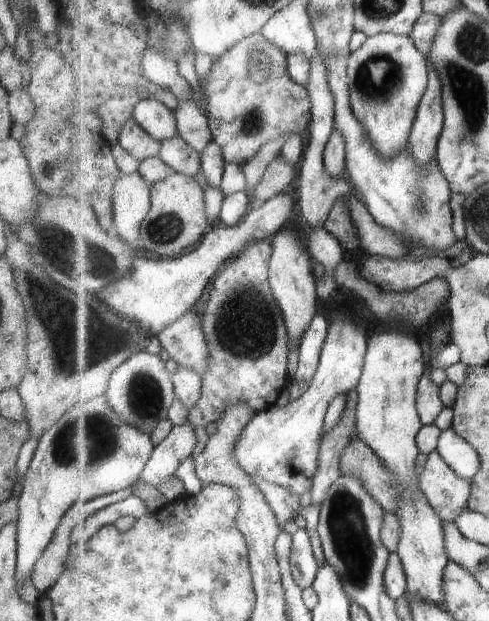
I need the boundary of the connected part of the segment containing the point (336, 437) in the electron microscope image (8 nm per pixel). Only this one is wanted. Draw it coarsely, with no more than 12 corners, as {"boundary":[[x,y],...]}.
{"boundary":[[357,389],[321,446],[321,469],[311,490],[324,505],[341,479],[341,457],[357,433]]}

